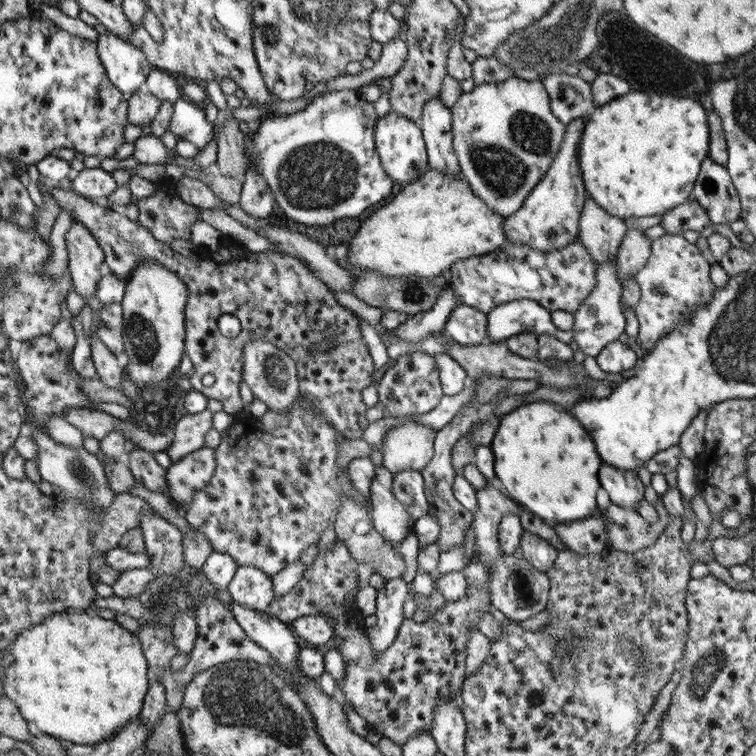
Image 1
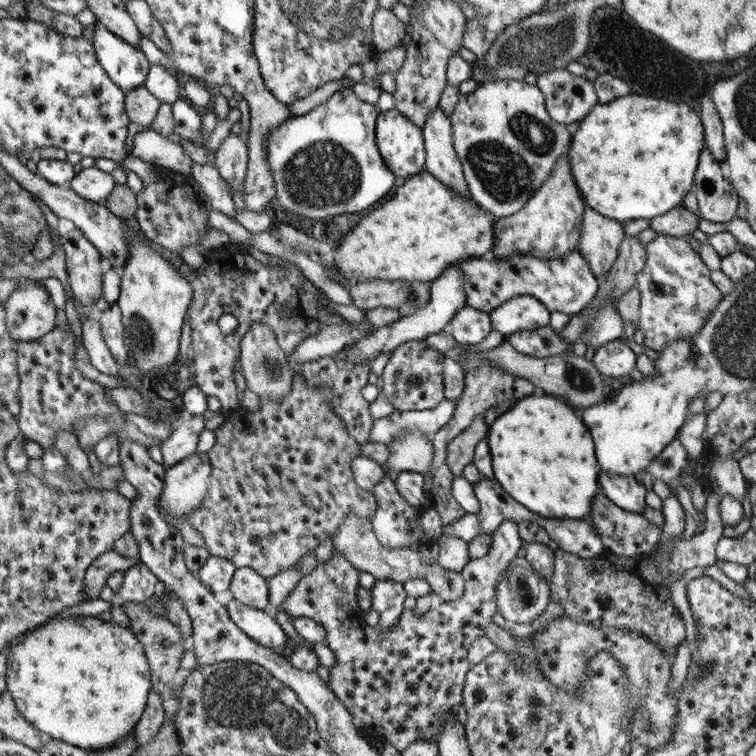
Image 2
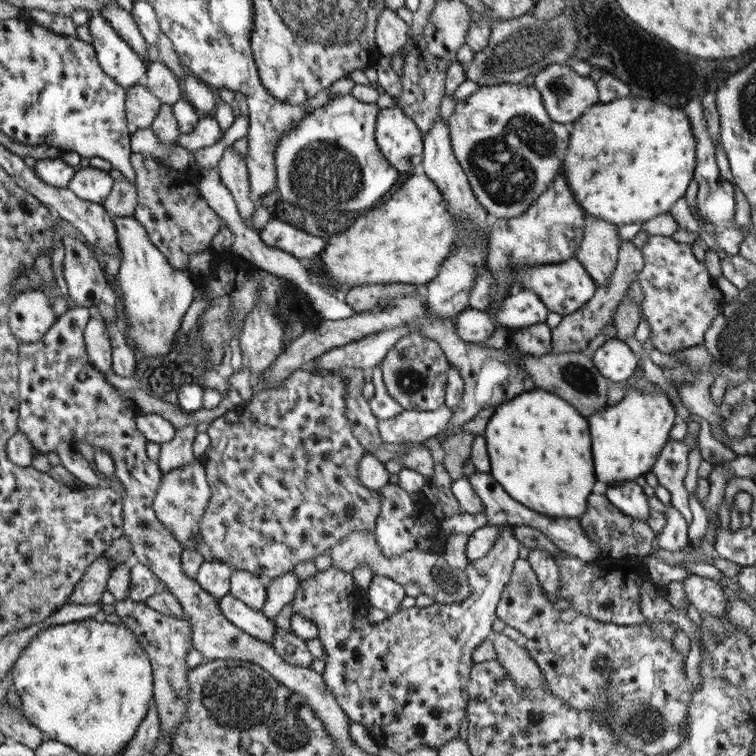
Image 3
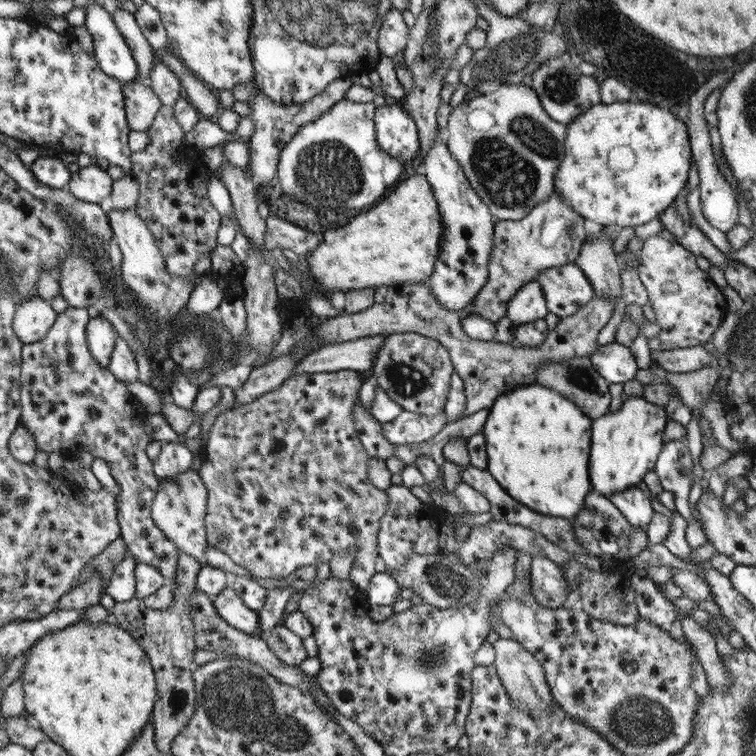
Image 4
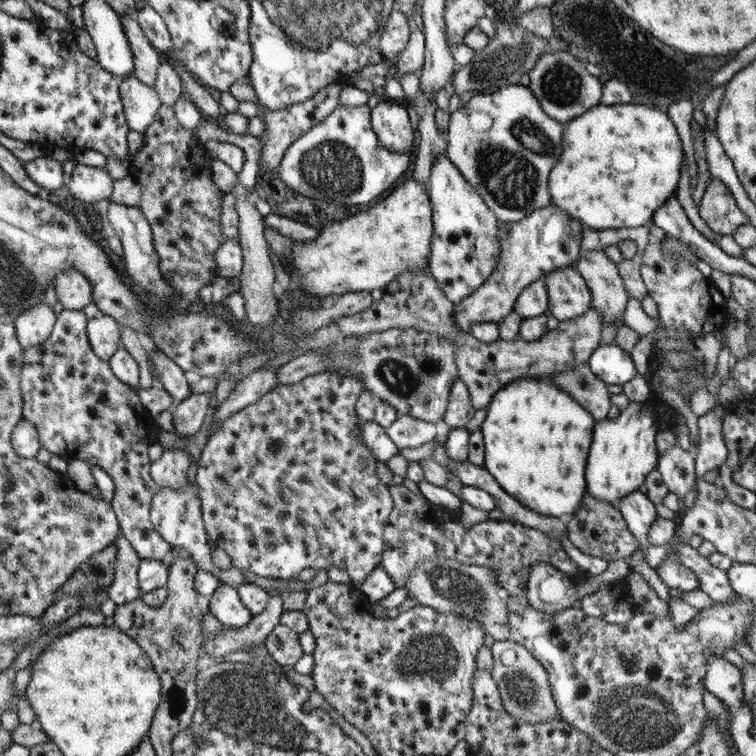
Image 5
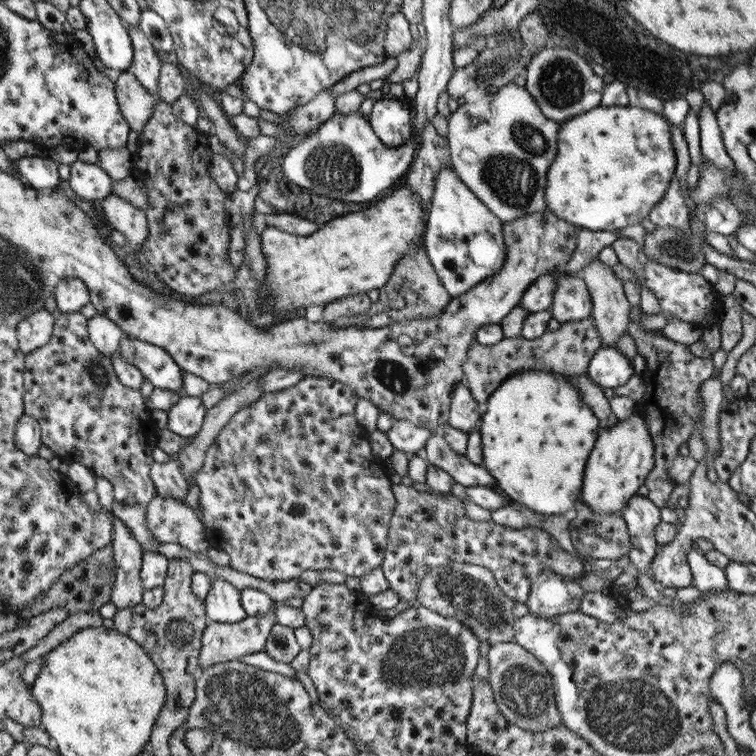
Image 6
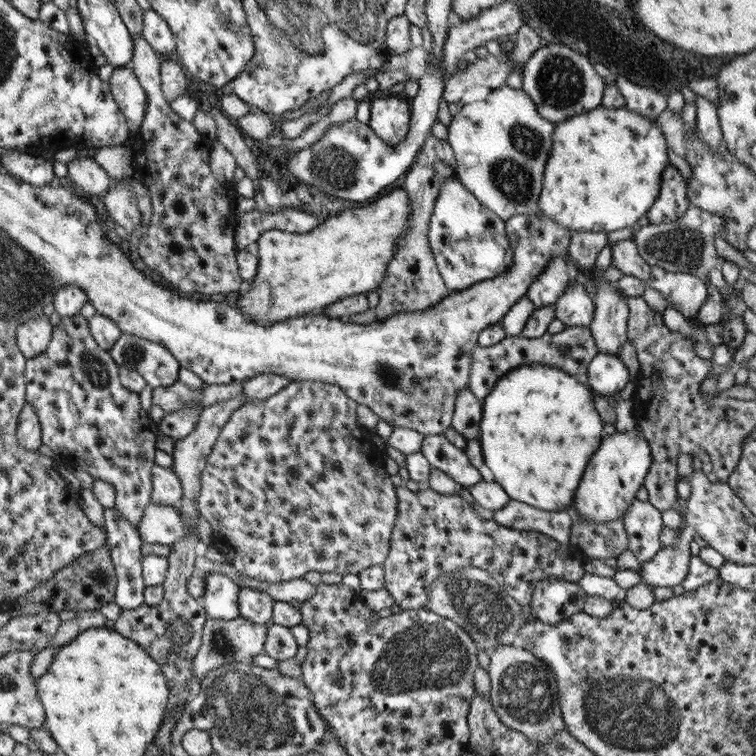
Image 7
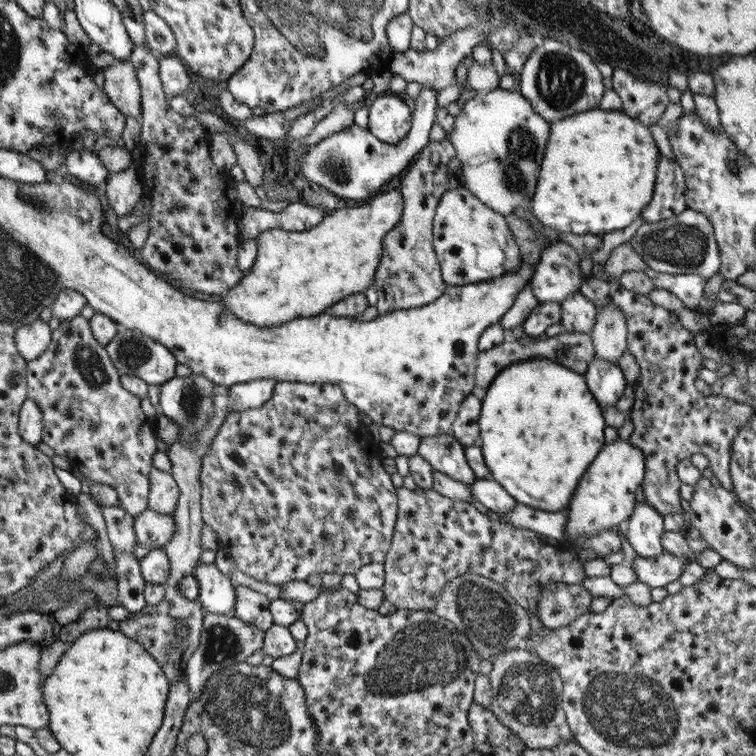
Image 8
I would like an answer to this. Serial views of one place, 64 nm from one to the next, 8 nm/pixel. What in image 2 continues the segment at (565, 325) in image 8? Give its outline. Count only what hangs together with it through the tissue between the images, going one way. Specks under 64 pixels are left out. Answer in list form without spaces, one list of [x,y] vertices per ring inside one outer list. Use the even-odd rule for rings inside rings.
[[[578,250],[560,257],[538,257],[532,253],[475,257],[460,263],[460,270],[464,276],[466,304],[485,313],[514,296],[528,294],[540,300],[550,312],[578,314],[594,299],[600,283]]]

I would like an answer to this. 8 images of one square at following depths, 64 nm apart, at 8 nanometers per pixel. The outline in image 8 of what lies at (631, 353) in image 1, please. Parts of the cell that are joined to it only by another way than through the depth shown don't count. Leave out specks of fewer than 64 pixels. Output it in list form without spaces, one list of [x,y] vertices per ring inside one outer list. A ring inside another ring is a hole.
[[[595,357],[584,376],[588,390],[601,408],[620,407],[627,399],[626,377],[618,363]]]

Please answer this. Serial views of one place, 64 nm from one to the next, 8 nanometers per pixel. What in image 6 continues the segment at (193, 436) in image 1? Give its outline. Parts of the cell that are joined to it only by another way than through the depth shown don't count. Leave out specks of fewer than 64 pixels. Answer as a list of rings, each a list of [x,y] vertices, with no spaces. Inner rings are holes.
[[[170,455],[168,462],[156,462],[152,464],[152,481],[158,488],[158,494],[162,497],[176,497],[182,499],[188,494],[189,482],[182,475],[181,463],[178,455]]]

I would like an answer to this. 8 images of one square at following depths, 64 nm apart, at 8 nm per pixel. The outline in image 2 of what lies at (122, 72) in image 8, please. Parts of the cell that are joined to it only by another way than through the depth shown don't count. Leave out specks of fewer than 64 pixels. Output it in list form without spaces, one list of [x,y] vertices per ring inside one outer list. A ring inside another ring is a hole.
[[[144,86],[126,92],[127,115],[134,124],[151,126],[161,100]]]

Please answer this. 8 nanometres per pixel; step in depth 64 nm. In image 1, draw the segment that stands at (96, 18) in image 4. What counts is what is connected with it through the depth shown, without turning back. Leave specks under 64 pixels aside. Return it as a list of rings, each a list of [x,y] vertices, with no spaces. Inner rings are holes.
[[[112,33],[99,34],[96,43],[99,44],[107,76],[120,92],[129,97],[144,89],[147,77],[154,68],[141,50]]]

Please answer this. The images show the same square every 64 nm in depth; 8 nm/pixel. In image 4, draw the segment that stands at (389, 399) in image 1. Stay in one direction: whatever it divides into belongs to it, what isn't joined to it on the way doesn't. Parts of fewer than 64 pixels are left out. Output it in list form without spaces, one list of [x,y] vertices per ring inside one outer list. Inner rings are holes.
[[[394,332],[384,335],[384,346],[378,350],[372,366],[372,381],[380,385],[388,396],[402,406],[403,411],[435,416],[445,411],[454,366],[450,352],[434,338],[416,332]]]

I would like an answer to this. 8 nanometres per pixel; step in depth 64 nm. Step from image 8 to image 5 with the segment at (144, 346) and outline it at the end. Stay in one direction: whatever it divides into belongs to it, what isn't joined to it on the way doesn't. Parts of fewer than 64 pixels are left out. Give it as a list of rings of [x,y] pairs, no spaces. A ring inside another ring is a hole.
[[[158,347],[147,351],[151,361],[152,376],[157,378],[164,389],[166,389],[173,399],[172,409],[178,407],[181,402],[193,395],[189,383],[184,377],[184,371]]]

